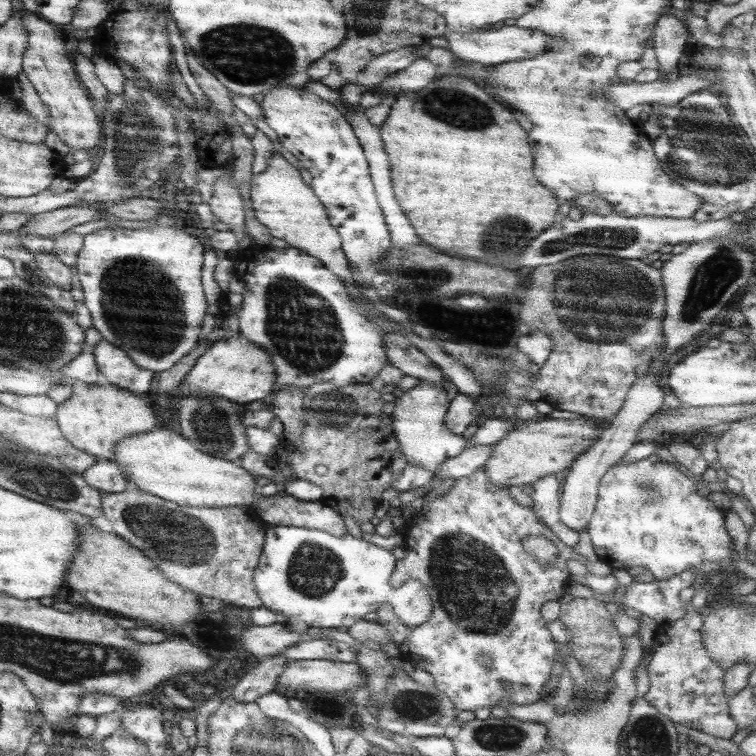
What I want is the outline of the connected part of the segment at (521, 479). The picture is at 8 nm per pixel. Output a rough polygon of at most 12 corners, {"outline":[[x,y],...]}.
{"outline":[[519,423],[491,445],[496,488],[560,476],[607,423]]}

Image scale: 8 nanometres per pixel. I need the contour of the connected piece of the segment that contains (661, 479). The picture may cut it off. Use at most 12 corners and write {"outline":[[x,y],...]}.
{"outline":[[652,454],[599,480],[609,568],[665,580],[734,558],[724,510]]}

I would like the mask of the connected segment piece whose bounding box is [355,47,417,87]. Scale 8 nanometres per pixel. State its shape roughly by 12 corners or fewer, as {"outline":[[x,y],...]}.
{"outline":[[415,48],[393,49],[373,57],[355,84],[369,87],[409,66]]}

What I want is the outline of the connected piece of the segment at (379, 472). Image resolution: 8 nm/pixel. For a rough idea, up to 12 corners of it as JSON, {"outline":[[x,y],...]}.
{"outline":[[318,383],[290,477],[369,521],[407,463],[370,384]]}

